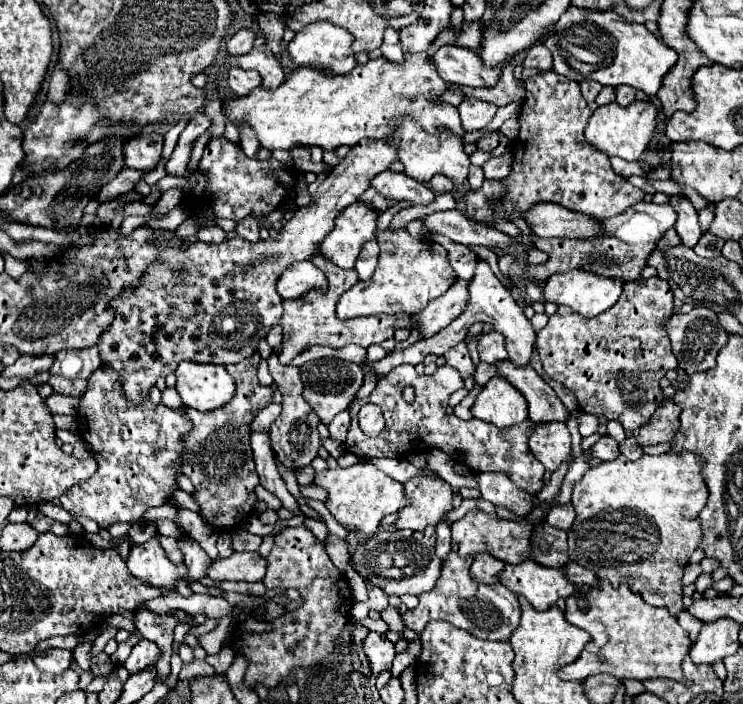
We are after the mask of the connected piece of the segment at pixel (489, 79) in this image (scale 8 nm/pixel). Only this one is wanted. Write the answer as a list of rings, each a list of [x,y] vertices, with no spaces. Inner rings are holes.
[[[442,46],[432,62],[438,66],[440,76],[450,84],[472,86],[472,88],[492,88],[500,82],[502,66],[484,68],[478,54],[468,48]]]

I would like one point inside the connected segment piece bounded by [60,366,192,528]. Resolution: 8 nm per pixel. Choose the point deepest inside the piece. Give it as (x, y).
(137, 448)

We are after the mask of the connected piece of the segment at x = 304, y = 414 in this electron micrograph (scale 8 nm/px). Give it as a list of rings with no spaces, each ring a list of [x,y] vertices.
[[[272,354],[268,358],[268,366],[270,366],[270,374],[274,378],[276,388],[282,392],[282,414],[280,418],[270,426],[270,440],[272,440],[272,448],[278,456],[278,462],[296,470],[302,466],[308,466],[316,456],[318,456],[318,448],[320,448],[320,438],[318,438],[318,422],[320,418],[314,414],[314,410],[310,408],[310,404],[302,398],[302,380],[300,380],[300,368],[296,366],[282,366],[278,362],[278,356]]]

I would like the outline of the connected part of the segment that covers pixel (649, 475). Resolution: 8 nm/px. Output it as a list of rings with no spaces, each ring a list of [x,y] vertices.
[[[644,454],[638,460],[626,460],[618,456],[616,460],[592,466],[580,482],[574,486],[572,504],[576,508],[576,520],[568,530],[568,556],[572,562],[592,570],[598,578],[618,586],[626,582],[632,590],[640,592],[650,606],[662,606],[672,616],[676,616],[682,604],[682,574],[692,556],[700,546],[702,530],[698,514],[708,498],[708,488],[702,478],[702,462],[694,454]]]

